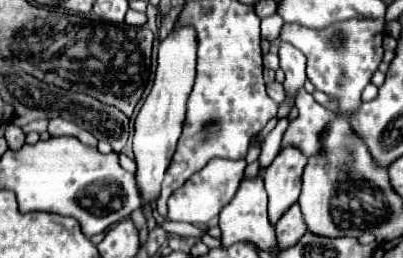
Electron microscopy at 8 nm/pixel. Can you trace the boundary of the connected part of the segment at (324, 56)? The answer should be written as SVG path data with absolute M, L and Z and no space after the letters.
M348 20L334 24L324 30L310 30L298 24L284 24L280 34L282 42L292 44L308 58L308 78L328 96L340 98L338 112L346 116L360 106L360 94L370 82L372 74L378 70L378 64L384 58L382 48L384 38L384 20Z

